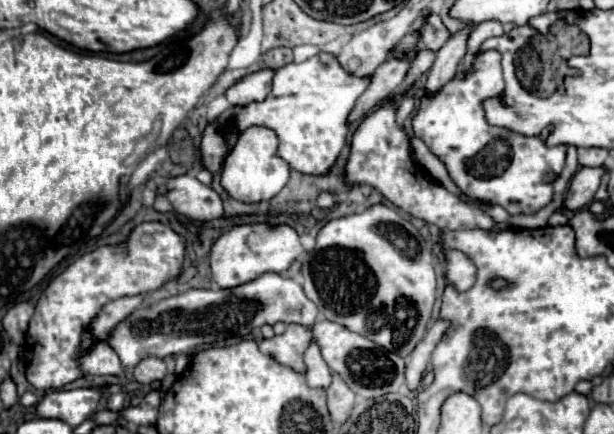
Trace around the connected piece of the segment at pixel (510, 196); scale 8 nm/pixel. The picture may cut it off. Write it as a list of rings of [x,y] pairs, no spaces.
[[[484,21],[476,25],[472,39],[468,39],[468,55],[464,57],[456,79],[444,85],[442,91],[434,97],[422,99],[412,127],[414,135],[420,137],[446,165],[452,181],[464,195],[502,205],[512,215],[536,213],[552,201],[552,185],[544,183],[544,175],[550,171],[562,171],[566,147],[546,147],[544,139],[548,137],[548,129],[544,129],[540,137],[524,137],[512,131],[504,131],[502,127],[492,127],[484,119],[482,101],[492,95],[500,95],[504,81],[500,67],[502,55],[496,51],[480,53],[480,45],[484,39],[502,33],[504,29],[498,21]]]

